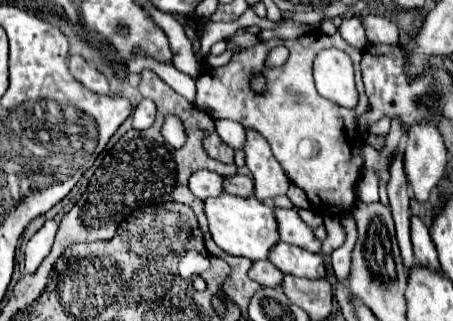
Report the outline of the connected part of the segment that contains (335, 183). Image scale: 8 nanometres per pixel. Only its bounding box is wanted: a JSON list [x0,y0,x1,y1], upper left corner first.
[194,32,368,214]

